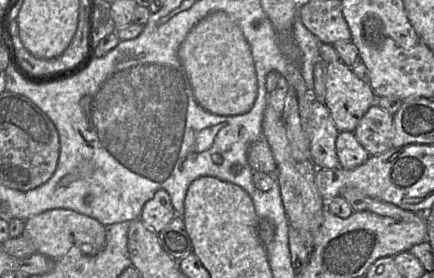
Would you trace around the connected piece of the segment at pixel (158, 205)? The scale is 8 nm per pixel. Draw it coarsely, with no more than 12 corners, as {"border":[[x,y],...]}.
{"border":[[158,190],[139,219],[158,233],[175,217],[170,196]]}

